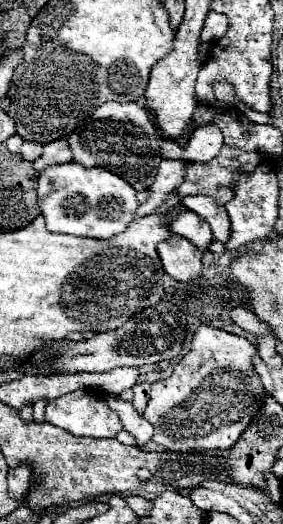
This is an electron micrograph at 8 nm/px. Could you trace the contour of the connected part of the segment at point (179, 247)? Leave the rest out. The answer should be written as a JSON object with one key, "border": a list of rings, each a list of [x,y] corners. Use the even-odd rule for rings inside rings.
{"border":[[[170,235],[166,241],[160,241],[158,255],[164,271],[180,283],[190,283],[202,273],[202,251],[180,235]]]}

